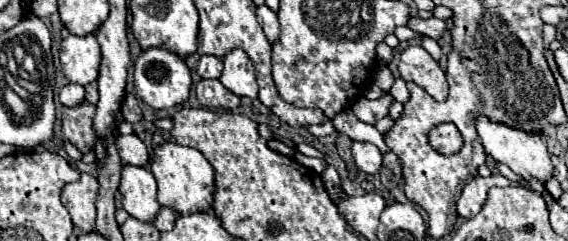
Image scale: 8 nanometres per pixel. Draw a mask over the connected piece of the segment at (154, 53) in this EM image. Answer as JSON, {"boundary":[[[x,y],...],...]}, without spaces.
{"boundary":[[[147,49],[141,53],[141,57],[135,61],[135,93],[137,97],[141,97],[147,105],[151,105],[153,109],[169,109],[173,105],[179,105],[183,101],[187,101],[189,97],[189,89],[191,89],[191,71],[185,65],[185,61],[167,51],[167,49]]]}

